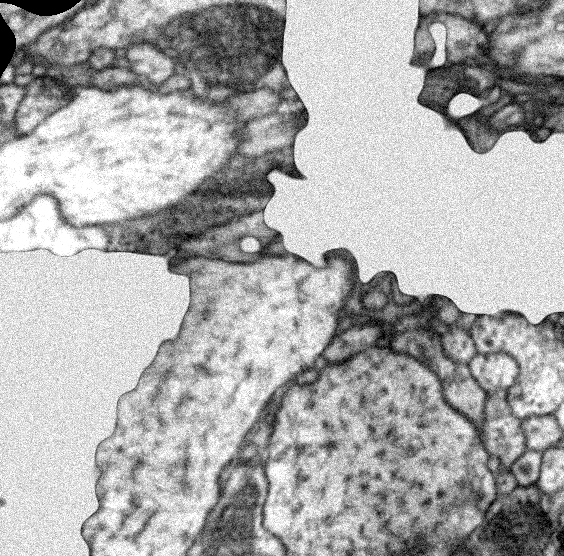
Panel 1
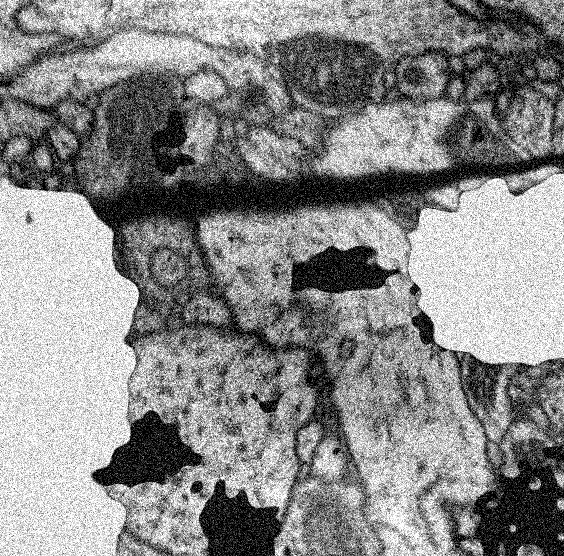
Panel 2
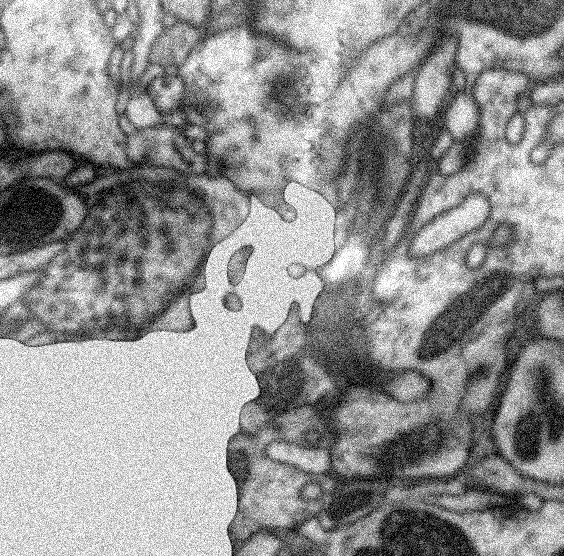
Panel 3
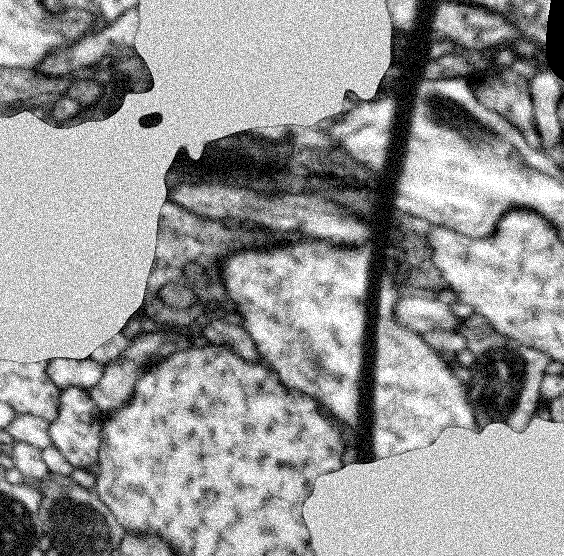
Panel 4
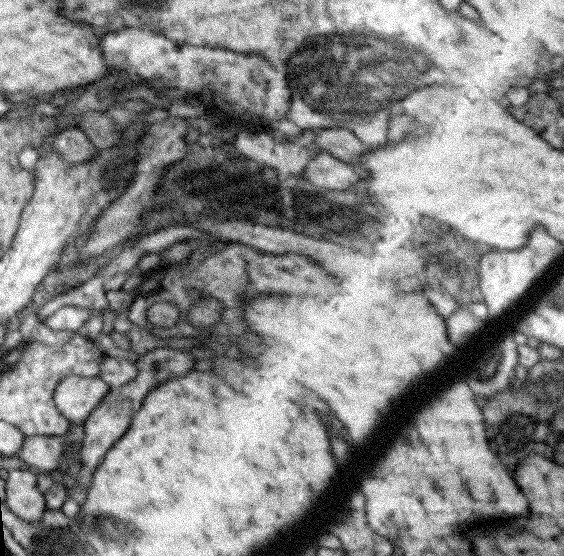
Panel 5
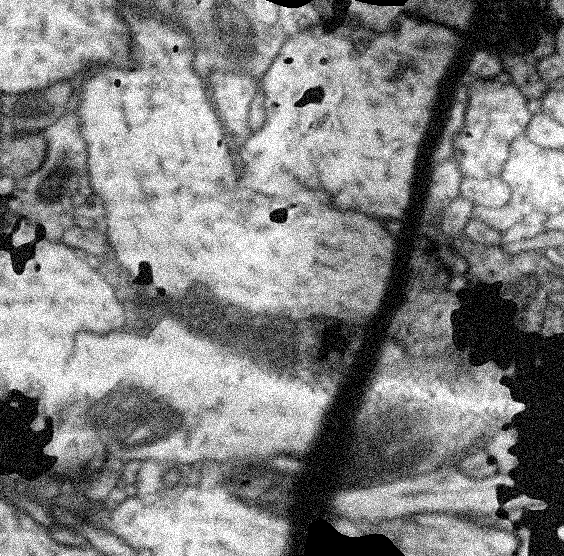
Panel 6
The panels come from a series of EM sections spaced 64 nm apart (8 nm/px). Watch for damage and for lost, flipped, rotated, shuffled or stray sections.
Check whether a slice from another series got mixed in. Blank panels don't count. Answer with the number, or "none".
3

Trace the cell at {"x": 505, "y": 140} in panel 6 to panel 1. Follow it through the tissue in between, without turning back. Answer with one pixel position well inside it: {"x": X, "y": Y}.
{"x": 503, "y": 439}

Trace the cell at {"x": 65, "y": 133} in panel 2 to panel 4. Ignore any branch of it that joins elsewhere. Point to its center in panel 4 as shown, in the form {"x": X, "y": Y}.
{"x": 65, "y": 110}

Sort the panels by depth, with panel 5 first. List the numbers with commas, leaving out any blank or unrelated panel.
5, 1, 4, 2, 6

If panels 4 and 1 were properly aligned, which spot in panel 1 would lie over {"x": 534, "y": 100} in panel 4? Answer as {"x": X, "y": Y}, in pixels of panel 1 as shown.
{"x": 17, "y": 102}

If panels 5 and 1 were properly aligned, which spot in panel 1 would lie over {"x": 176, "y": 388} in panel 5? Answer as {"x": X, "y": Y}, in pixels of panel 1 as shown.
{"x": 404, "y": 365}

